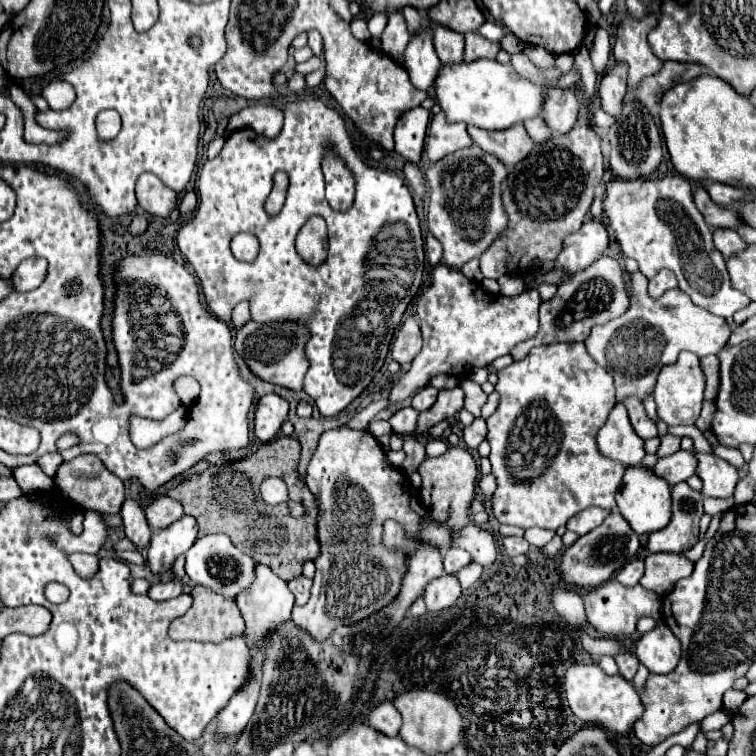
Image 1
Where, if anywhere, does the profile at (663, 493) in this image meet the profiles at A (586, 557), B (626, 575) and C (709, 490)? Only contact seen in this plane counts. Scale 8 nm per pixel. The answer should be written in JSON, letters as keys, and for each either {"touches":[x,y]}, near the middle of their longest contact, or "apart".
{"A":{"touches":[626,521]},"B":"apart","C":"apart"}

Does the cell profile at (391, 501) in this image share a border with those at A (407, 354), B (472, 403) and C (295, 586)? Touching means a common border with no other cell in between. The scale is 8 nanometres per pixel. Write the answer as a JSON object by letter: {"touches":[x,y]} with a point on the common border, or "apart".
{"A":"apart","B":"apart","C":{"touches":[309,595]}}

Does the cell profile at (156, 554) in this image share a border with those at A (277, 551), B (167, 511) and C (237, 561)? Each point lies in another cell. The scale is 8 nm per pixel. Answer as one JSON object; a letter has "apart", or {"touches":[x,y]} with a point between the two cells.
{"A":{"touches":[196,522]},"B":{"touches":[168,525]},"C":{"touches":[192,545]}}

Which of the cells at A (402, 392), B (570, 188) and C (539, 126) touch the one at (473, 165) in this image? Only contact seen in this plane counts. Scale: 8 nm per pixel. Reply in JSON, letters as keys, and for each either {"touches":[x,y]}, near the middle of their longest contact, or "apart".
{"A":{"touches":[450,267]},"B":{"touches":[504,212]},"C":"apart"}

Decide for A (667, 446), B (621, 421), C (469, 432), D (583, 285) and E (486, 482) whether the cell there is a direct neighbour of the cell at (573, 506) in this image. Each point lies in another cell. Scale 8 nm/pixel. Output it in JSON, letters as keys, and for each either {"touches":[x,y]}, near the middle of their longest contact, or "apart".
{"A":"apart","B":{"touches":[598,447]},"C":{"touches":[487,429]},"D":{"touches":[547,344]},"E":{"touches":[496,485]}}

